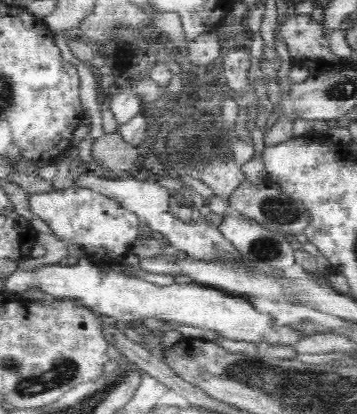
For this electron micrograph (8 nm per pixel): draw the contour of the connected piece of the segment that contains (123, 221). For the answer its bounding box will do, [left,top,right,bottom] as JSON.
[28,186,140,266]

